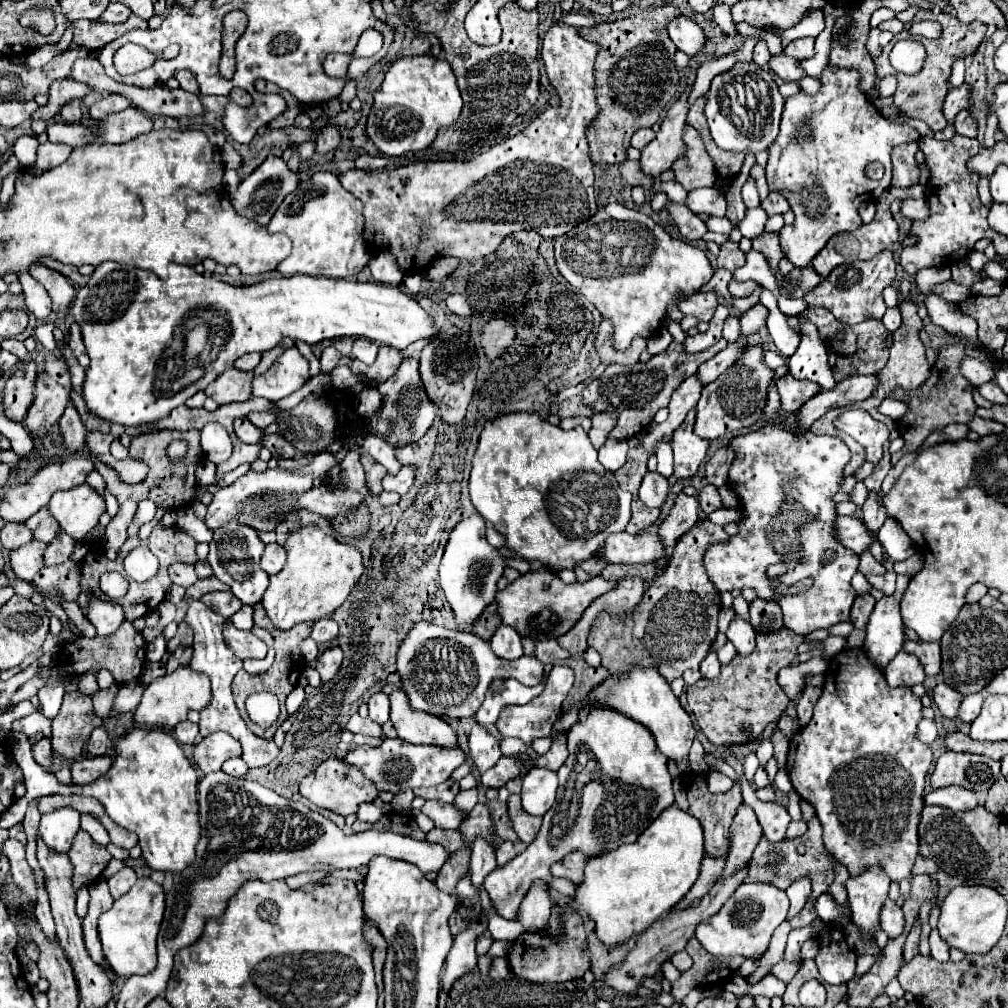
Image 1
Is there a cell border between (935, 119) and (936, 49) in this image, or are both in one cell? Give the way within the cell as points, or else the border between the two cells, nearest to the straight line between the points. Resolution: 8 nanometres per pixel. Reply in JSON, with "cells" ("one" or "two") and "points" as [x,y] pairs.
{"cells":"one","points":[[927,84]]}

